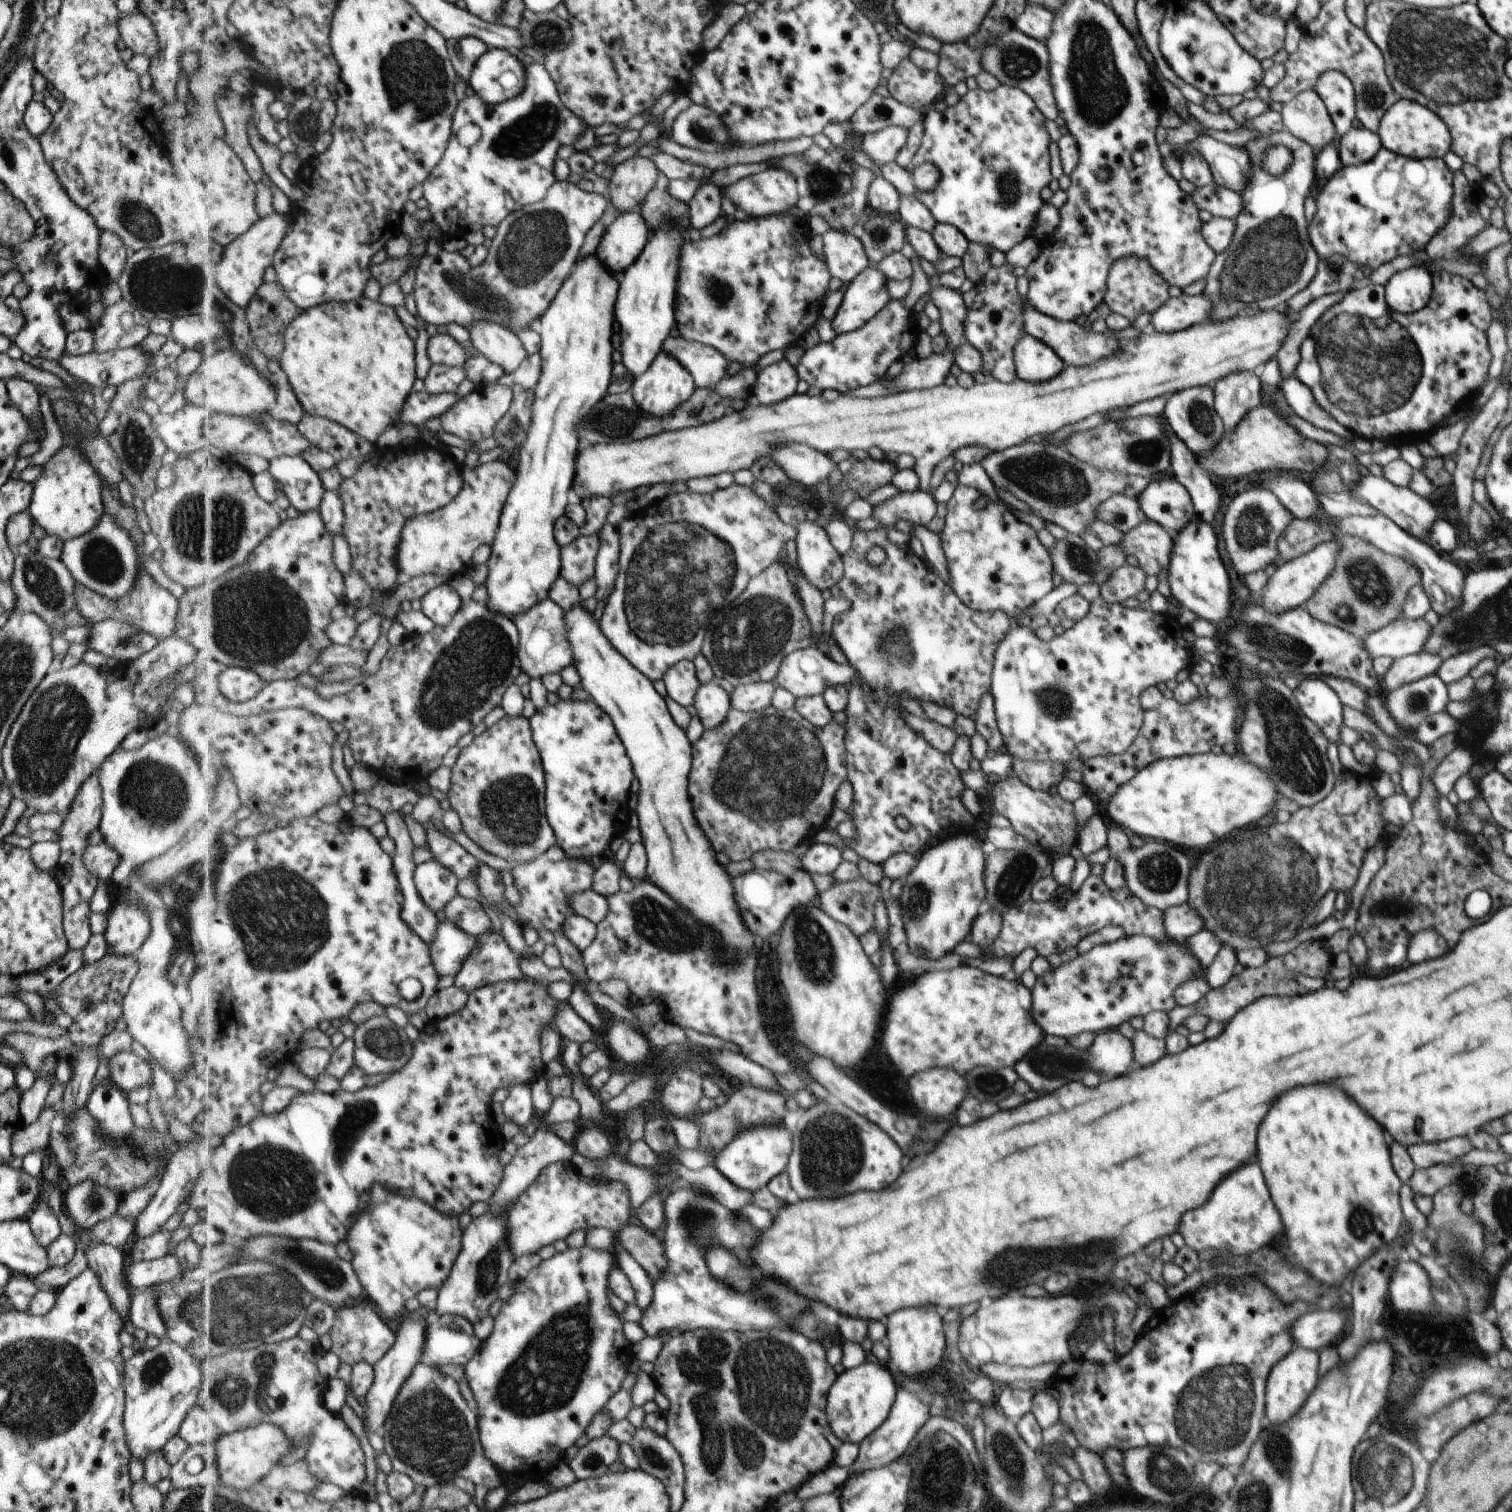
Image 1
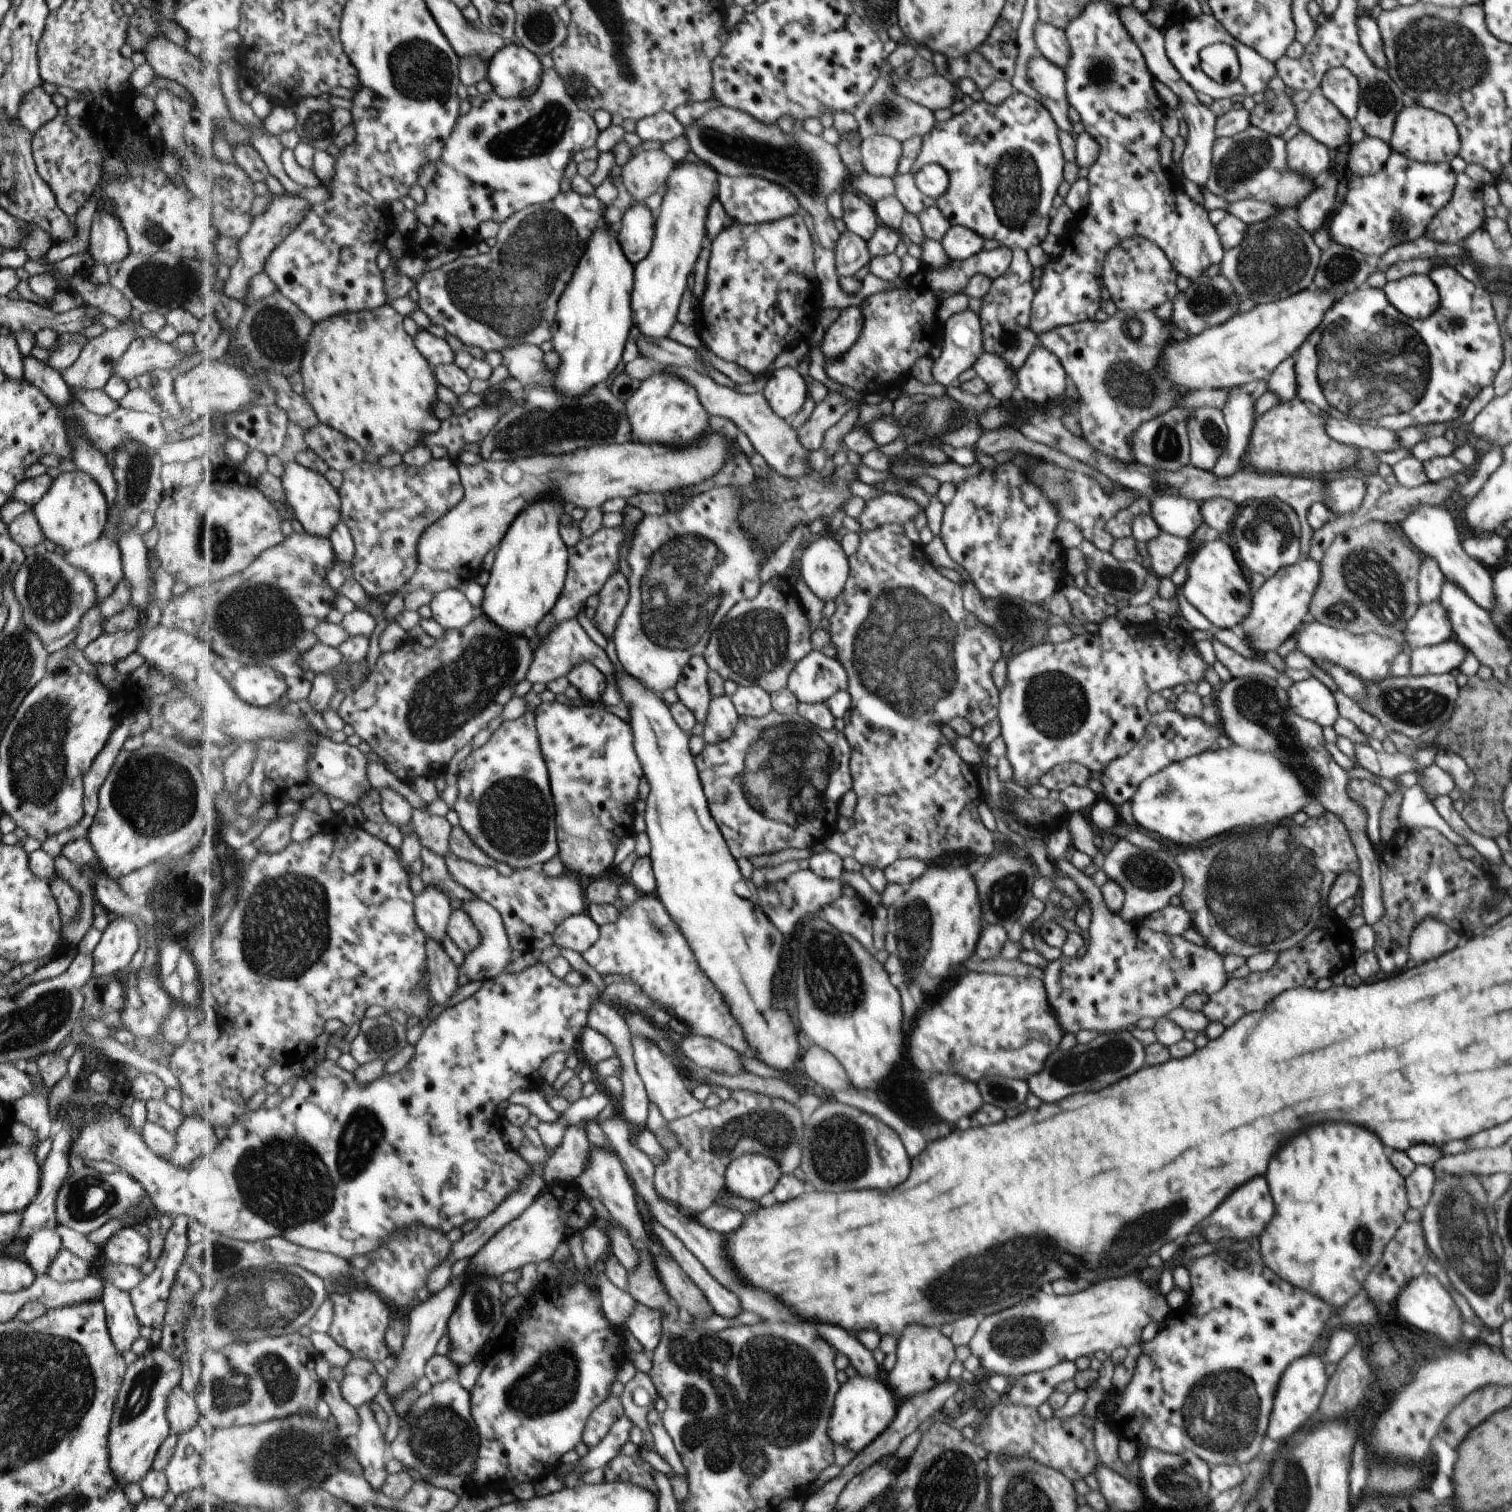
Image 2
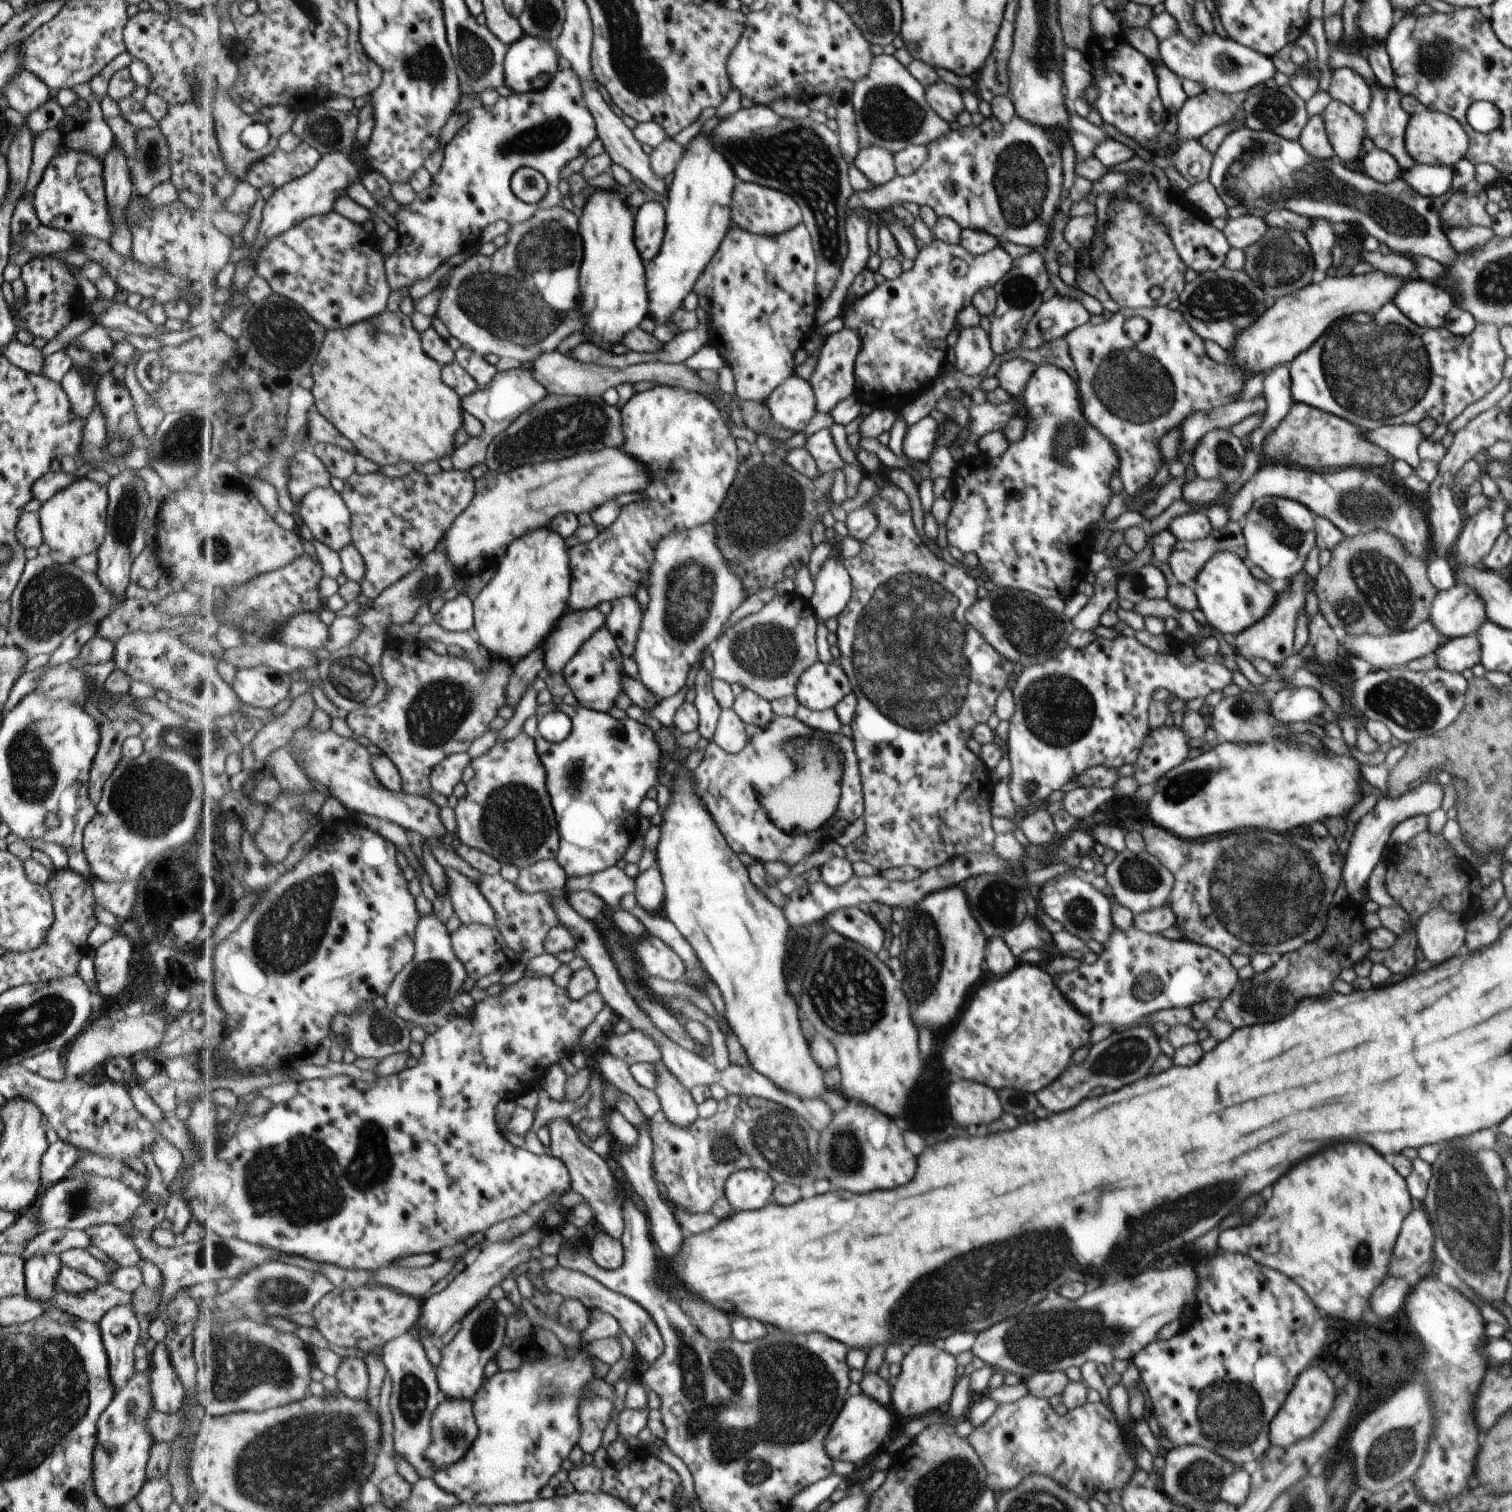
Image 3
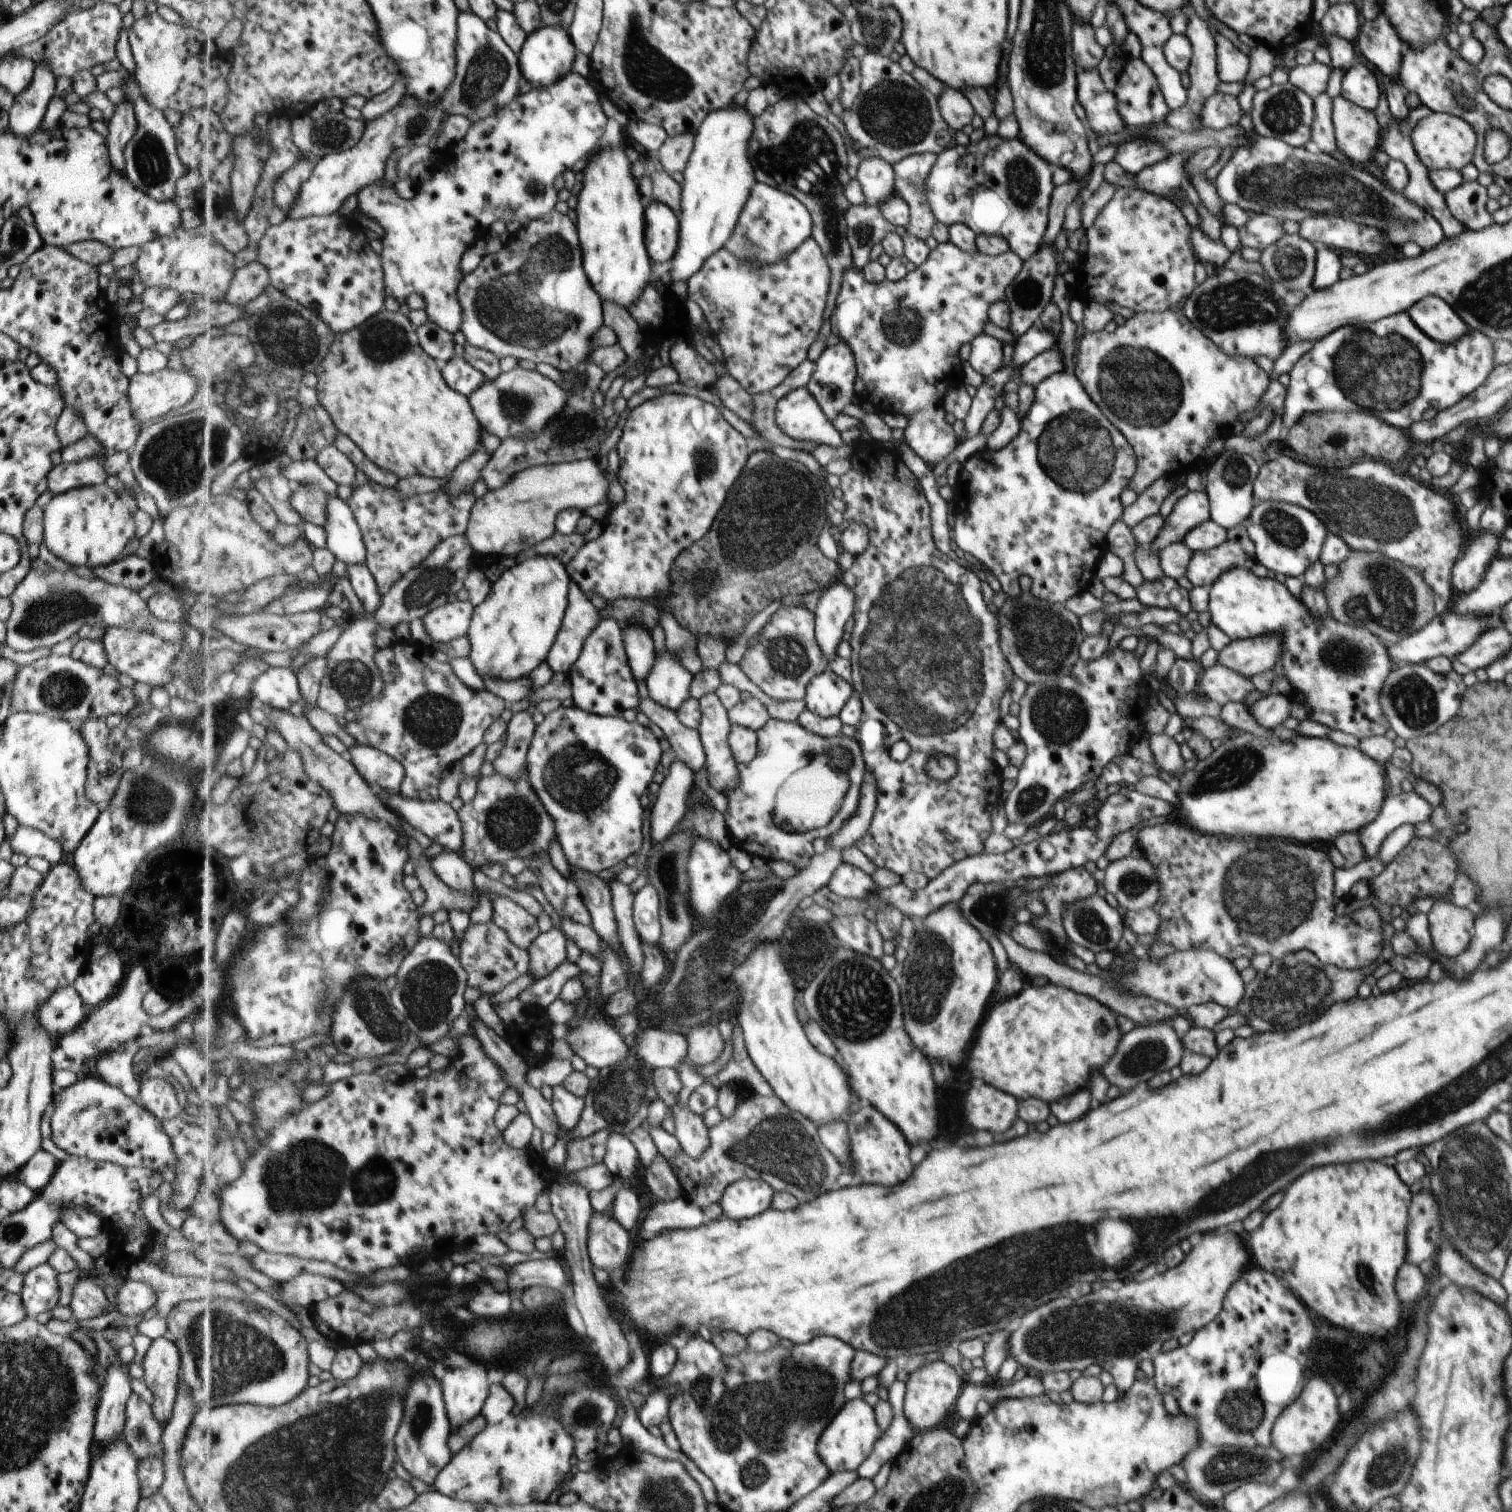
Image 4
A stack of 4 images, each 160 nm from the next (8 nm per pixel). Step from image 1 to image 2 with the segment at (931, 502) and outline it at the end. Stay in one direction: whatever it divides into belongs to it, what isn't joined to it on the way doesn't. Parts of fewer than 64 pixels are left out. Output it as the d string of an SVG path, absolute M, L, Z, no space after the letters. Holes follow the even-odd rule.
M882 493L866 502L862 516L859 516L858 523L862 530L874 530L882 525L899 524L903 526L917 515L923 512L921 504L899 496L899 494Z

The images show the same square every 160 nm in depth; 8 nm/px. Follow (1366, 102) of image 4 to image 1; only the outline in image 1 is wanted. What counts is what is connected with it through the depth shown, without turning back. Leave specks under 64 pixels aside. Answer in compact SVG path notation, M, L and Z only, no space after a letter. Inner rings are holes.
M1327 70L1318 78L1313 90L1325 104L1339 137L1346 134L1356 116L1357 98L1353 98L1353 84L1341 72Z

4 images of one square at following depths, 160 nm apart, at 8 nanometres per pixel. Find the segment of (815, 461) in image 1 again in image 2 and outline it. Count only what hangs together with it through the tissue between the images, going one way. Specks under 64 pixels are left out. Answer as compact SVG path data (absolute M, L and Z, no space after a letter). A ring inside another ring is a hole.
M642 354L627 363L625 372L629 377L641 382L655 376L655 374L661 374L661 372L669 372L673 376L685 378L687 382L691 382L691 386L695 386L699 399L702 400L703 407L706 408L707 412L712 416L726 417L735 422L740 431L748 437L753 448L767 460L773 470L777 470L779 474L783 474L787 478L801 478L801 476L807 476L811 472L805 460L809 450L805 448L805 444L799 438L798 429L793 429L788 420L780 418L775 413L771 404L767 402L767 398L763 396L763 391L755 394L741 394L733 388L718 384L708 373L697 372L695 368L689 368L689 366L667 367Z

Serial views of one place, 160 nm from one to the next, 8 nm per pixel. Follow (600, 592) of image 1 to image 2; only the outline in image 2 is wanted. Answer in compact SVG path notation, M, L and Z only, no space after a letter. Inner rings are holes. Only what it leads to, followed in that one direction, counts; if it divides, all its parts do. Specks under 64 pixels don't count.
M617 570L598 595L600 601L596 608L595 626L611 641L615 638L617 622L621 620L623 610L629 604L629 592L629 579Z

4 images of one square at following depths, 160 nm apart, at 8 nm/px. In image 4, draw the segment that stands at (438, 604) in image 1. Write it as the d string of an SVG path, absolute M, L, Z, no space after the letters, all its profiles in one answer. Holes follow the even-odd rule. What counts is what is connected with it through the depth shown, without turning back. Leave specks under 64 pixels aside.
M469 601L451 602L435 608L422 620L427 635L440 644L465 637L470 632L475 608Z

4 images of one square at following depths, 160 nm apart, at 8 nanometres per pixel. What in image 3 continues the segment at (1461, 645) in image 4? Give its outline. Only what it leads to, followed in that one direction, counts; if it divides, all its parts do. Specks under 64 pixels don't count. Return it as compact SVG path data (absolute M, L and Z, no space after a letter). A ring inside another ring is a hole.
M1424 621L1409 631L1378 636L1369 634L1346 635L1338 643L1345 650L1345 654L1349 652L1347 654L1349 659L1351 656L1355 656L1358 660L1369 664L1371 671L1387 671L1391 670L1391 668L1401 667L1411 660L1433 655L1435 648L1442 645L1444 641L1446 641L1446 638L1443 638L1435 628L1431 628L1431 622Z

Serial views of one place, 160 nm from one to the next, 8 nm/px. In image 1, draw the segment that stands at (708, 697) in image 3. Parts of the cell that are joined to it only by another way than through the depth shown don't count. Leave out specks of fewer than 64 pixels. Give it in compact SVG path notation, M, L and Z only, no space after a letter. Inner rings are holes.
M683 660L667 670L662 680L667 688L667 694L681 706L694 706L702 683L698 680L698 670L691 660Z

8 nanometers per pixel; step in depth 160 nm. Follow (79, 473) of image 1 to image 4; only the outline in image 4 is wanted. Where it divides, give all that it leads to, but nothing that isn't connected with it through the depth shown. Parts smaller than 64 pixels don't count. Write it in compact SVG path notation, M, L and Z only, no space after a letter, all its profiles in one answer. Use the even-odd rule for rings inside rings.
M105 483L81 486L53 495L42 508L42 543L70 566L106 566L119 558L123 546L134 537L135 518Z

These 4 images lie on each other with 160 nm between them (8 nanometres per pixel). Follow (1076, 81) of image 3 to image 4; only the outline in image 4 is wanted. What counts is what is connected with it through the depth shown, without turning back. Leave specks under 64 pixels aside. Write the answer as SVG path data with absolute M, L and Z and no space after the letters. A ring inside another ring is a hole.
M1096 68L1079 70L1078 102L1085 111L1085 124L1093 134L1116 134L1126 129L1125 120L1118 114L1118 102L1109 92Z

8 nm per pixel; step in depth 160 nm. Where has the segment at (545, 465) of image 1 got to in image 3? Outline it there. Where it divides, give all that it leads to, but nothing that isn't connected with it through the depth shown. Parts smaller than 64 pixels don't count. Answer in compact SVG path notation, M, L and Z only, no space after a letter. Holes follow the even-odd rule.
M597 188L587 199L578 202L577 209L579 231L584 239L580 307L586 315L586 324L582 333L586 334L588 342L607 351L621 344L650 314L645 276L647 263L635 246L635 213L624 200L617 192ZM551 527L530 531L510 545L506 556L496 565L495 575L474 600L474 629L485 653L516 664L546 643L570 602L573 575L569 550L566 540Z

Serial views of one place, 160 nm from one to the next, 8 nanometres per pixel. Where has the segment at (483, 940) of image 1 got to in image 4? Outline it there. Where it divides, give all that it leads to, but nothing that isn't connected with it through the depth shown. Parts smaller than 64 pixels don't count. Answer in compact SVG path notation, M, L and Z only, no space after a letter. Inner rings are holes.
M445 849L438 856L431 859L435 873L449 888L471 892L477 890L473 882L473 868L468 864L461 853Z

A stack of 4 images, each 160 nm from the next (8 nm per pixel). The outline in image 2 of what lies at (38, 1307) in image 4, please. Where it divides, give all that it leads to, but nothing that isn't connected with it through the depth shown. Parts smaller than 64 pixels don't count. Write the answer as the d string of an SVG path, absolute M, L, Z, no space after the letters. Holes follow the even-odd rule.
M39 1228L37 1232L29 1234L22 1258L35 1277L41 1276L45 1274L45 1268L51 1264L51 1258L60 1247L60 1238L55 1230Z

